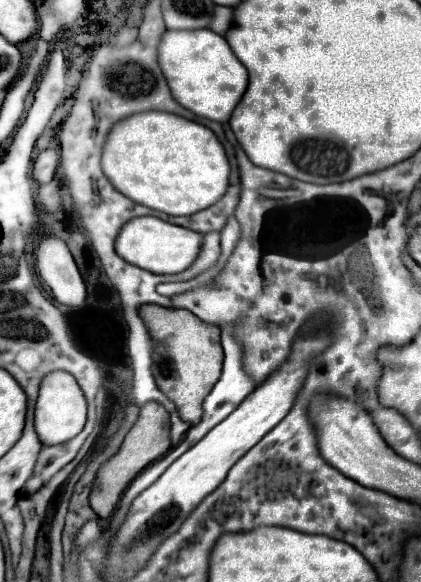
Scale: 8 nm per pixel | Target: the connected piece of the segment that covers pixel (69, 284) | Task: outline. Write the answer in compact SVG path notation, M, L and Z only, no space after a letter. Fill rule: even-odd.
M42 236L34 252L34 268L38 278L52 290L56 302L82 308L86 302L86 286L74 264L68 246L56 236Z

